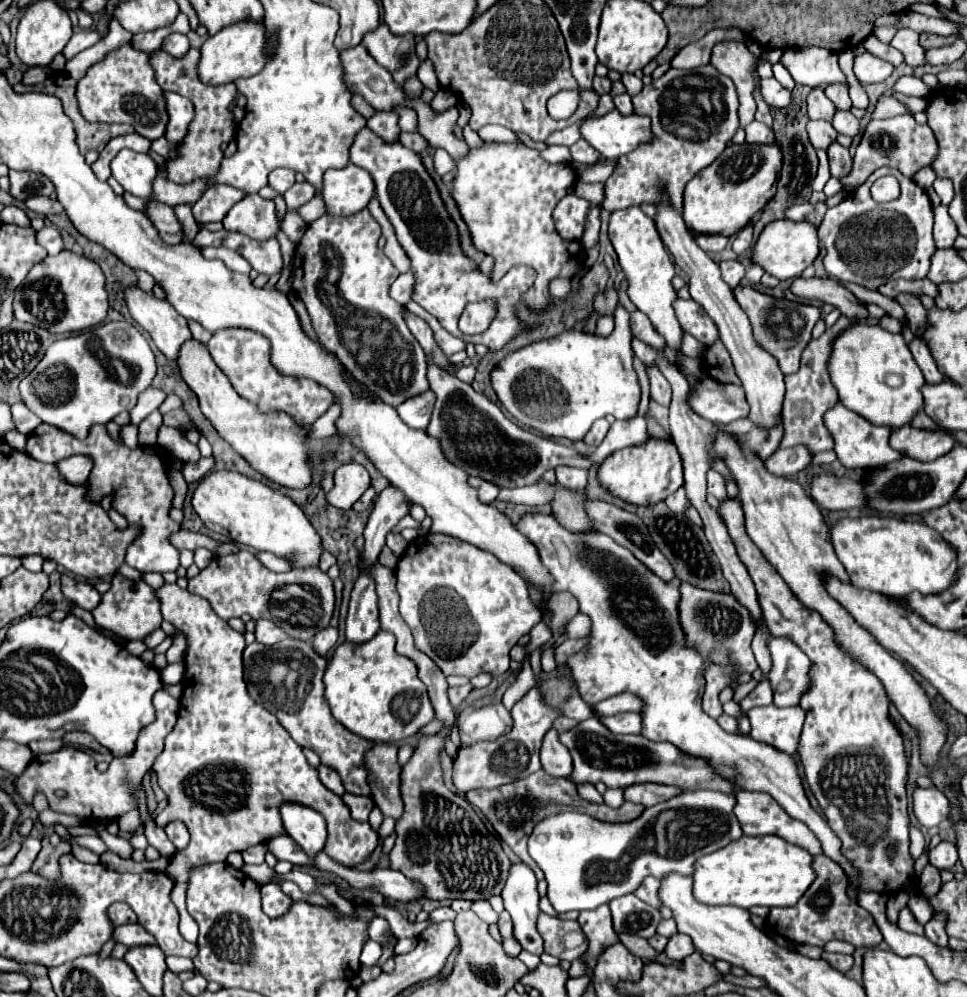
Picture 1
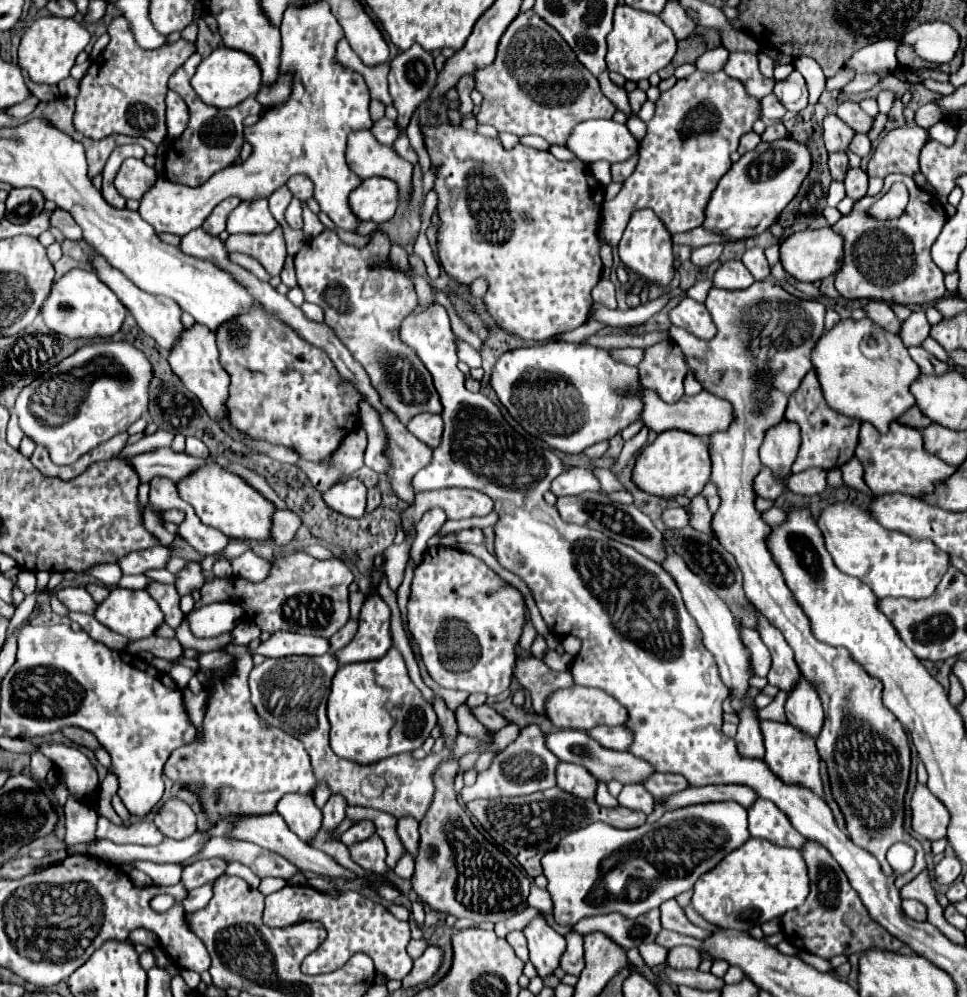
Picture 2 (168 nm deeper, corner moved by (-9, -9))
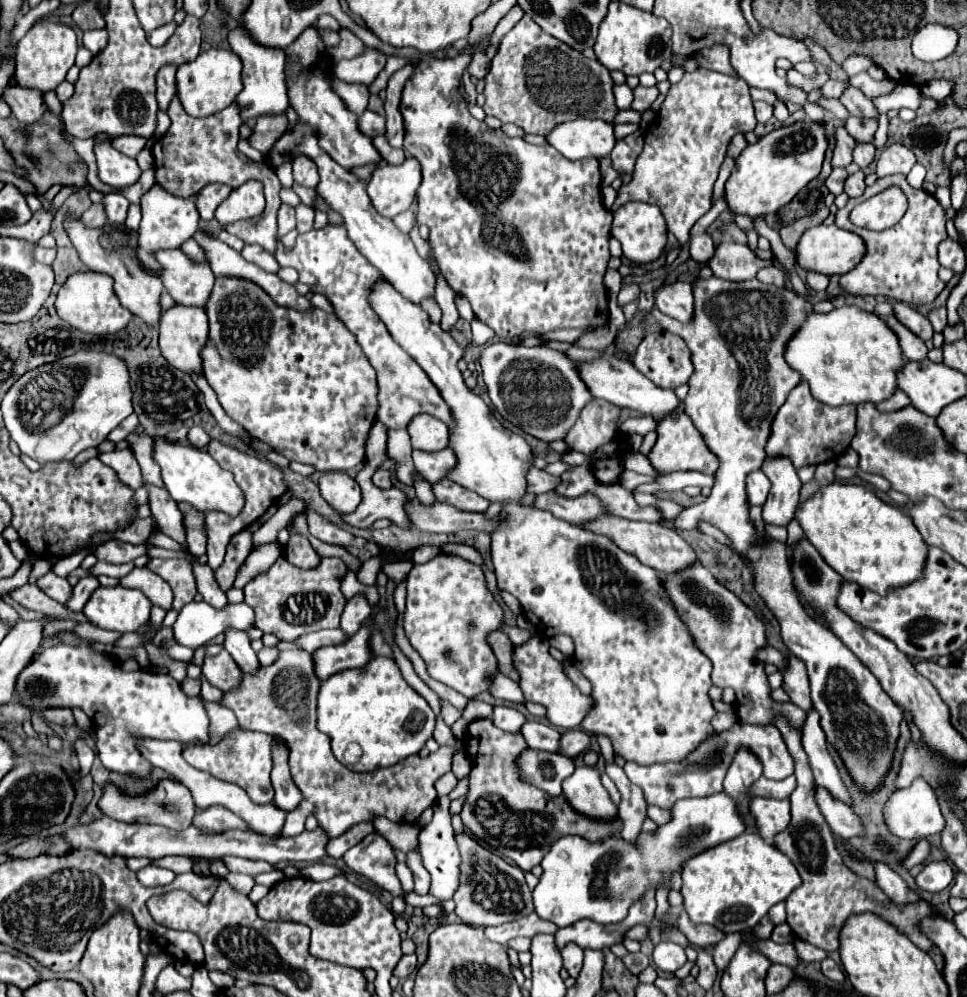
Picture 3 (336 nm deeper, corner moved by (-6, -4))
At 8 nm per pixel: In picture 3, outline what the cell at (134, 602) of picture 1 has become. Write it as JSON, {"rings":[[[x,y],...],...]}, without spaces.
{"rings":[[[101,586],[91,594],[83,612],[97,628],[137,632],[149,622],[151,608],[151,600],[145,594],[141,594],[141,590],[123,586]]]}

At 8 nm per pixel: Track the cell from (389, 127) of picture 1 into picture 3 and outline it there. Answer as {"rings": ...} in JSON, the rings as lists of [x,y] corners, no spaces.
{"rings":[[[365,110],[365,114],[361,114],[359,126],[361,126],[361,132],[367,134],[369,138],[385,134],[385,118],[375,112],[369,112],[369,110]]]}

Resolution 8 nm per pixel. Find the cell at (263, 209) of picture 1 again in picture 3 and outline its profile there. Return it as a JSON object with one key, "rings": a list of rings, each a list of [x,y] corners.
{"rings":[[[247,180],[235,188],[225,202],[215,210],[215,218],[225,228],[237,220],[251,220],[261,216],[265,210],[263,184],[257,180]]]}

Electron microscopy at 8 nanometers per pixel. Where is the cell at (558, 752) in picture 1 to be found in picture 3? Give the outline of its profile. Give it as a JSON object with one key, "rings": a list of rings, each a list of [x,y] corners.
{"rings":[[[575,766],[575,772],[563,780],[563,794],[583,814],[599,818],[617,816],[617,806],[601,786],[599,772],[591,766]]]}

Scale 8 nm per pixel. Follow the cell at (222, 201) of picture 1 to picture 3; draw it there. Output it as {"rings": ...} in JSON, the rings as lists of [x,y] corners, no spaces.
{"rings":[[[209,184],[205,186],[199,194],[197,194],[197,210],[199,210],[199,216],[201,220],[213,220],[215,218],[215,208],[231,194],[231,186],[225,186],[225,184]]]}

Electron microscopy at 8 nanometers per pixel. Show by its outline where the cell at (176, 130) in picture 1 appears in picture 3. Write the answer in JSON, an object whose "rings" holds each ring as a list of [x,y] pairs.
{"rings":[[[165,66],[161,68],[161,72],[157,74],[157,102],[159,102],[159,110],[167,112],[171,98],[177,92],[175,86],[175,66]]]}

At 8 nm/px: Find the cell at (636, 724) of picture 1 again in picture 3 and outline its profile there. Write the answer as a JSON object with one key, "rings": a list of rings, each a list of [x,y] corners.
{"rings":[[[583,728],[563,732],[563,736],[561,736],[561,752],[563,754],[575,758],[587,750],[591,750],[591,738],[587,736],[587,732]]]}

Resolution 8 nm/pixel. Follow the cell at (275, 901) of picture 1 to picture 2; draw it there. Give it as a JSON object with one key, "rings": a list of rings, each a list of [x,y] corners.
{"rings":[[[286,885],[284,889],[266,897],[262,915],[268,927],[286,927],[300,921],[320,921],[326,929],[326,939],[304,959],[302,971],[308,975],[320,975],[340,969],[352,955],[366,953],[378,973],[388,981],[404,979],[412,969],[412,959],[406,953],[410,941],[410,927],[406,921],[398,921],[386,907],[370,901],[358,891],[342,889],[338,895],[326,895],[310,885]]]}

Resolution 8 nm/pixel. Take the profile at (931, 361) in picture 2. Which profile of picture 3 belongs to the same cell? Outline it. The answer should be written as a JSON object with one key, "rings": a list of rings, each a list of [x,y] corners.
{"rings":[[[885,318],[885,322],[891,326],[891,330],[897,330],[897,338],[899,338],[899,344],[901,344],[901,350],[905,354],[907,360],[915,360],[915,362],[921,362],[927,358],[927,346],[921,338],[917,338],[915,334],[911,334],[905,326],[899,326],[897,320],[893,318]]]}

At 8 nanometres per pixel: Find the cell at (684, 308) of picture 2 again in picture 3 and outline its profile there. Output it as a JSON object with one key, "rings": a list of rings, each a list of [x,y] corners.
{"rings":[[[677,280],[677,282],[661,286],[655,292],[655,306],[663,314],[667,314],[667,316],[671,316],[679,322],[691,322],[693,320],[693,290],[691,290],[691,284],[685,282],[685,280]]]}

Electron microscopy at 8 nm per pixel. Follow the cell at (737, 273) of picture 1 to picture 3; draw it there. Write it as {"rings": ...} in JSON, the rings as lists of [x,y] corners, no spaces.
{"rings":[[[723,242],[715,248],[713,258],[709,260],[709,268],[713,276],[731,282],[753,280],[757,270],[763,266],[763,260],[757,258],[749,246],[737,242]]]}

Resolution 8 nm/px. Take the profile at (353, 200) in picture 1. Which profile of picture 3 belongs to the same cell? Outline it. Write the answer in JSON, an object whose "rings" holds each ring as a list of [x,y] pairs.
{"rings":[[[407,156],[407,160],[399,166],[381,164],[377,170],[373,170],[367,184],[367,196],[381,216],[393,218],[395,214],[411,208],[419,184],[421,166],[413,156]]]}

